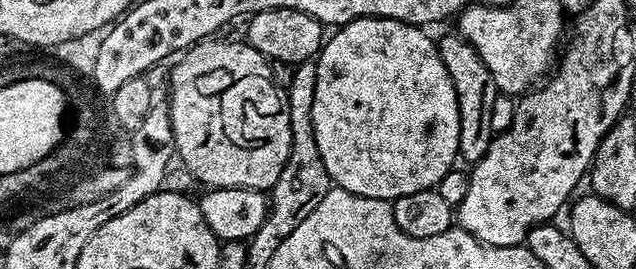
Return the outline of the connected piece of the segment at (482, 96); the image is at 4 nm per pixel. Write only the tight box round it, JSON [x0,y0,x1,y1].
[438,33,497,163]

